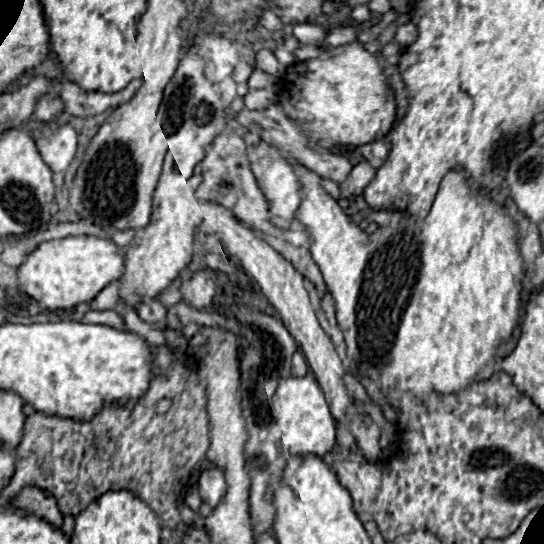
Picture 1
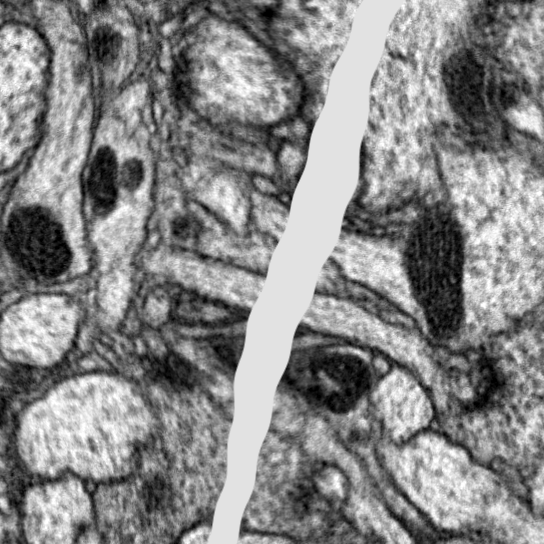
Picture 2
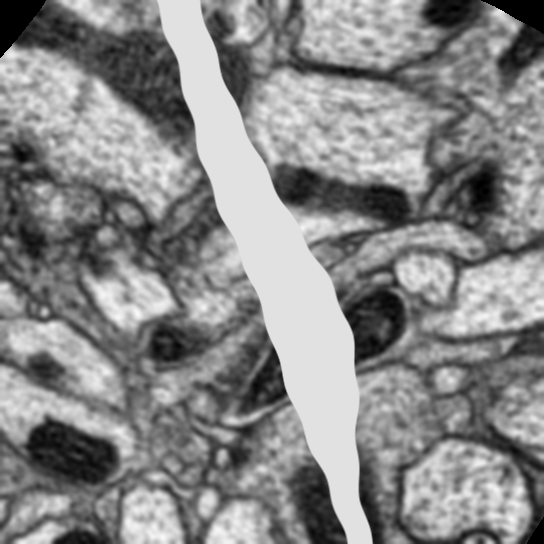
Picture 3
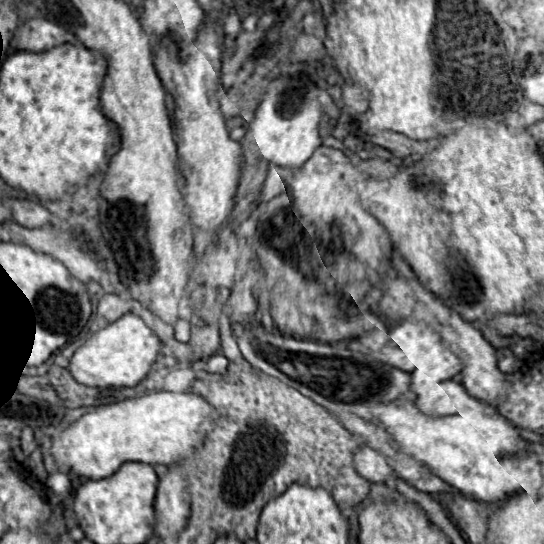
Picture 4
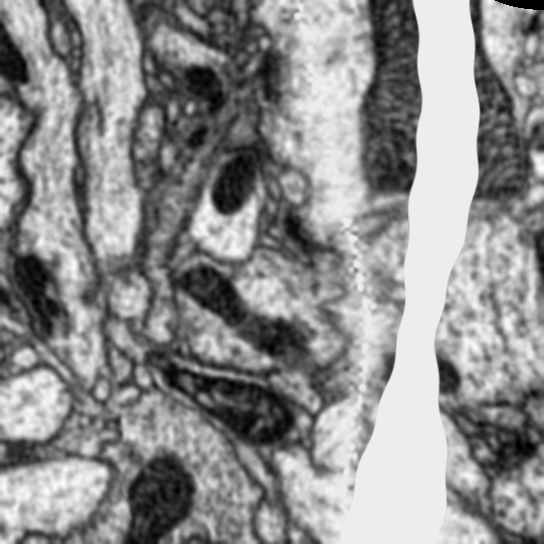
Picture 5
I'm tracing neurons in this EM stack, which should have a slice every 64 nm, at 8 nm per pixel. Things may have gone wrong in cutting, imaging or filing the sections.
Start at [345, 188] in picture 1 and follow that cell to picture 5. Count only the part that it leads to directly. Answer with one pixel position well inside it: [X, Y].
[295, 187]

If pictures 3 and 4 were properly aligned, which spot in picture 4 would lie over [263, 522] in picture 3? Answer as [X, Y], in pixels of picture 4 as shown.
[205, 426]

